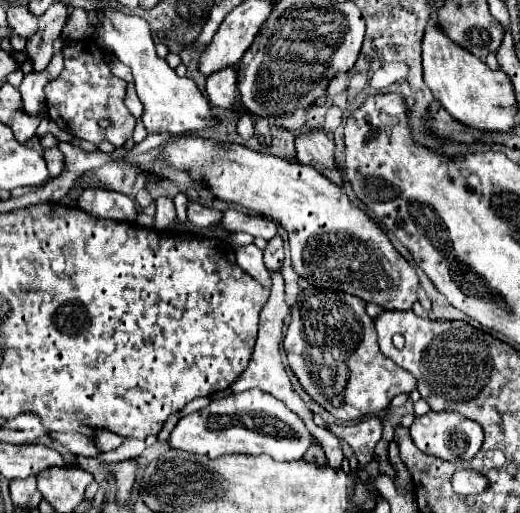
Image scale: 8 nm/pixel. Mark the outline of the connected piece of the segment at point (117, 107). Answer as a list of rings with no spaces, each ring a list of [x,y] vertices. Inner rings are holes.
[[[91,40],[83,42],[69,42],[63,48],[65,56],[65,68],[59,74],[57,80],[49,82],[45,86],[47,96],[47,110],[49,116],[67,132],[89,140],[89,142],[111,142],[115,146],[123,146],[127,138],[131,138],[135,128],[135,118],[123,104],[127,82],[121,78],[115,78],[109,70],[109,66],[103,60],[103,52],[91,44]],[[99,120],[109,120],[111,124],[107,128],[99,126]]]

